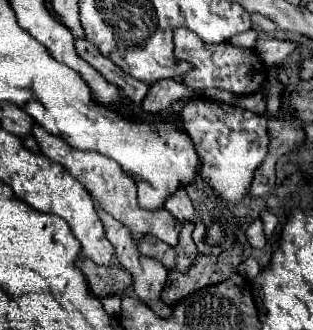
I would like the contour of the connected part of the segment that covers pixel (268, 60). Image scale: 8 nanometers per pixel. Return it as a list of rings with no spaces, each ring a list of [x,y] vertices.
[[[259,35],[259,37],[257,37],[255,51],[261,53],[263,63],[265,63],[267,67],[271,67],[273,63],[281,63],[295,47],[297,47],[297,43],[279,41],[279,39],[273,39],[273,37],[267,37],[267,35]]]

